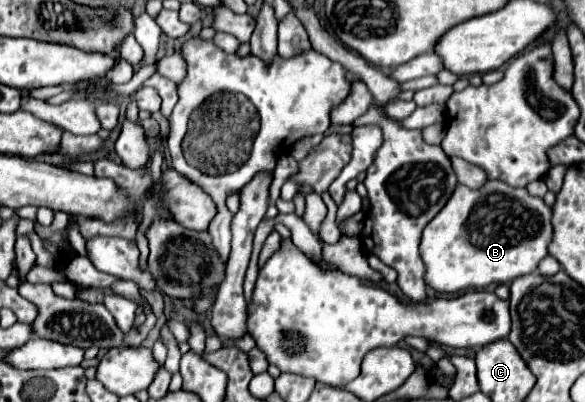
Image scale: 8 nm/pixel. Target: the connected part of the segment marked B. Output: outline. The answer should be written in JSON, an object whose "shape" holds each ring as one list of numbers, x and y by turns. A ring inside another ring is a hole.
{"shape":[[488,180,478,190,458,184,446,206,422,232,420,256,426,264,426,284,438,292,510,284,514,278,538,270,552,238,550,206,526,188,514,188,502,180]]}

